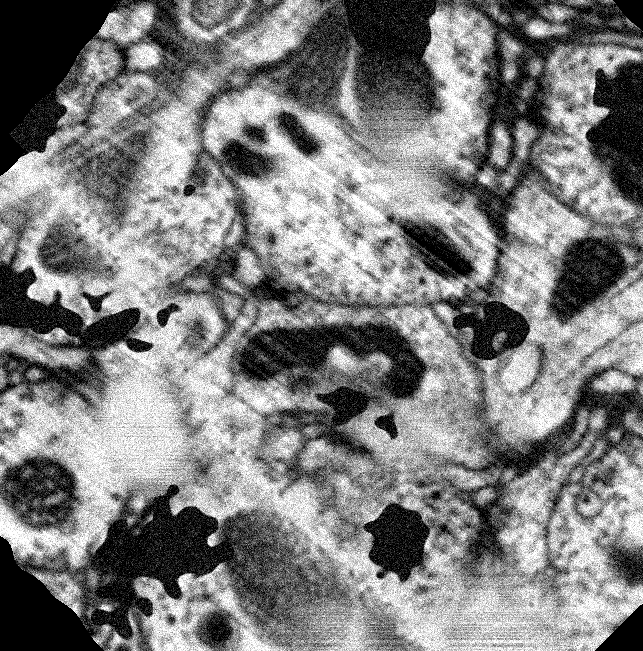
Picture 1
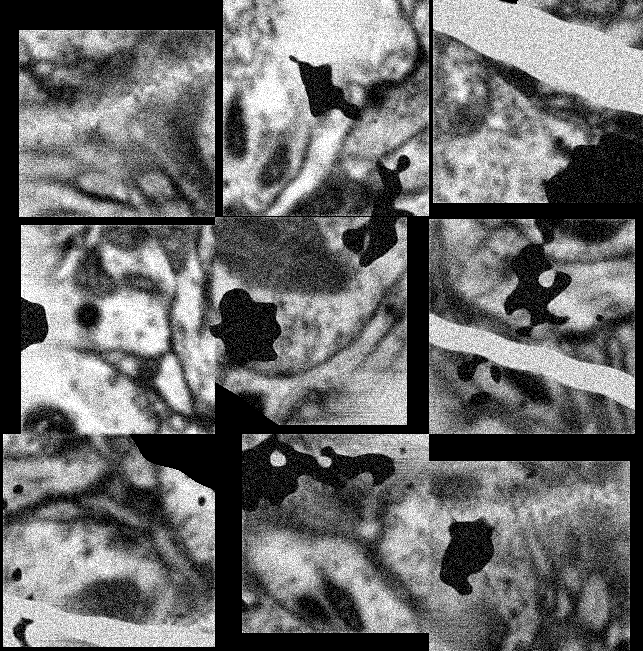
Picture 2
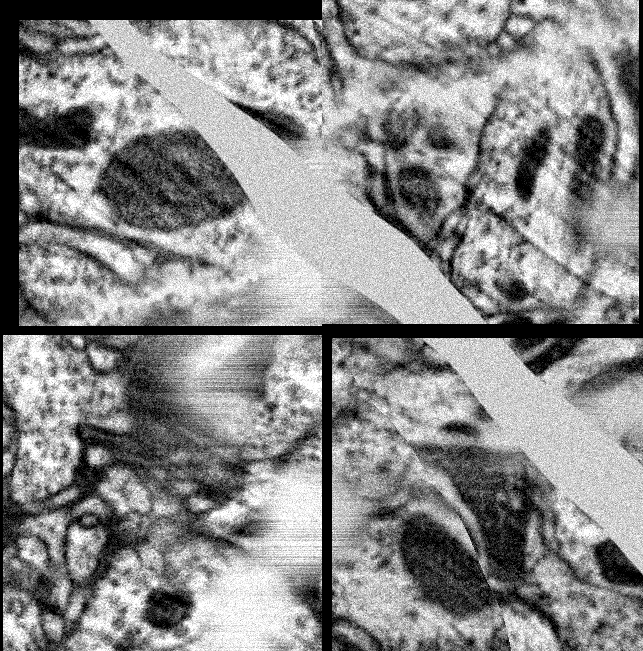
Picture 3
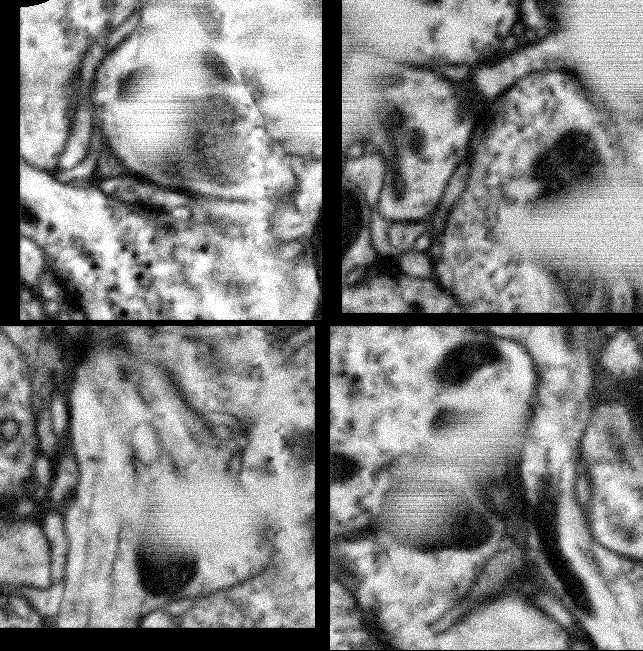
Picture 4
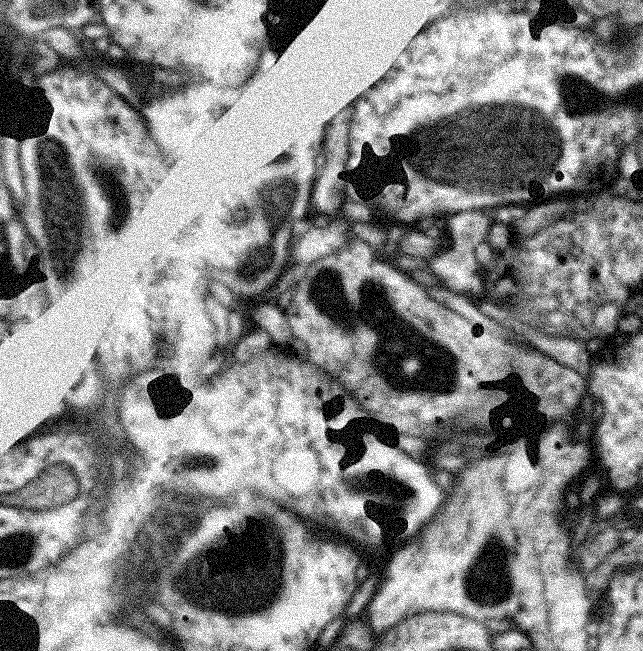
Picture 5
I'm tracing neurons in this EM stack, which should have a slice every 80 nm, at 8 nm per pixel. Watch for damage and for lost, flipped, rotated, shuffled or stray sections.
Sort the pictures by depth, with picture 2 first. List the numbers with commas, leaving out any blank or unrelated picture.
2, 3, 5, 1, 4

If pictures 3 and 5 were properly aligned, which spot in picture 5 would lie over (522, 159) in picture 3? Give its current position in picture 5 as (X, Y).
(121, 179)

